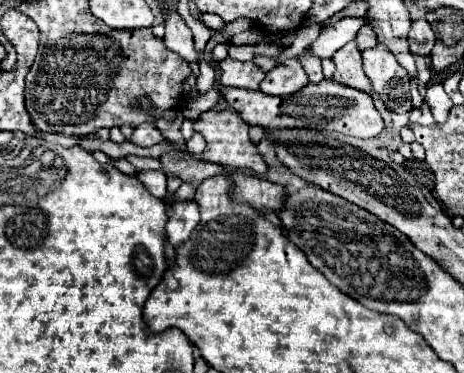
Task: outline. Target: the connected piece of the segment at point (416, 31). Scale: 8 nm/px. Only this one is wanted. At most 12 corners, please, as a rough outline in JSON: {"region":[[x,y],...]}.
{"region":[[425,18],[411,24],[409,50],[429,56],[435,32]]}

